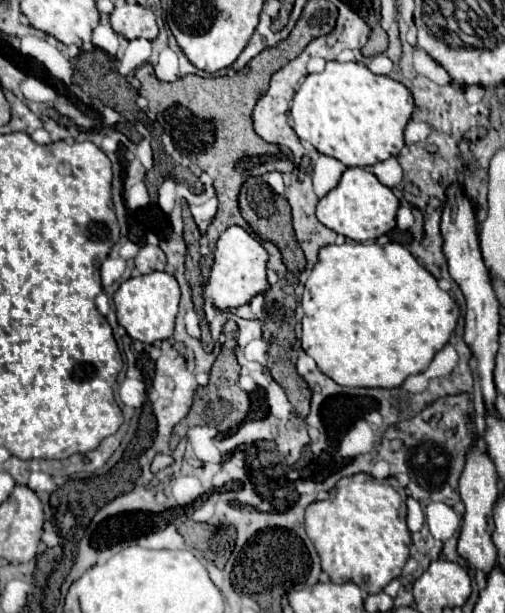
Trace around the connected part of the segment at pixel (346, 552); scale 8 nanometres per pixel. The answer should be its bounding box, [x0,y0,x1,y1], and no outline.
[305,473,411,593]

